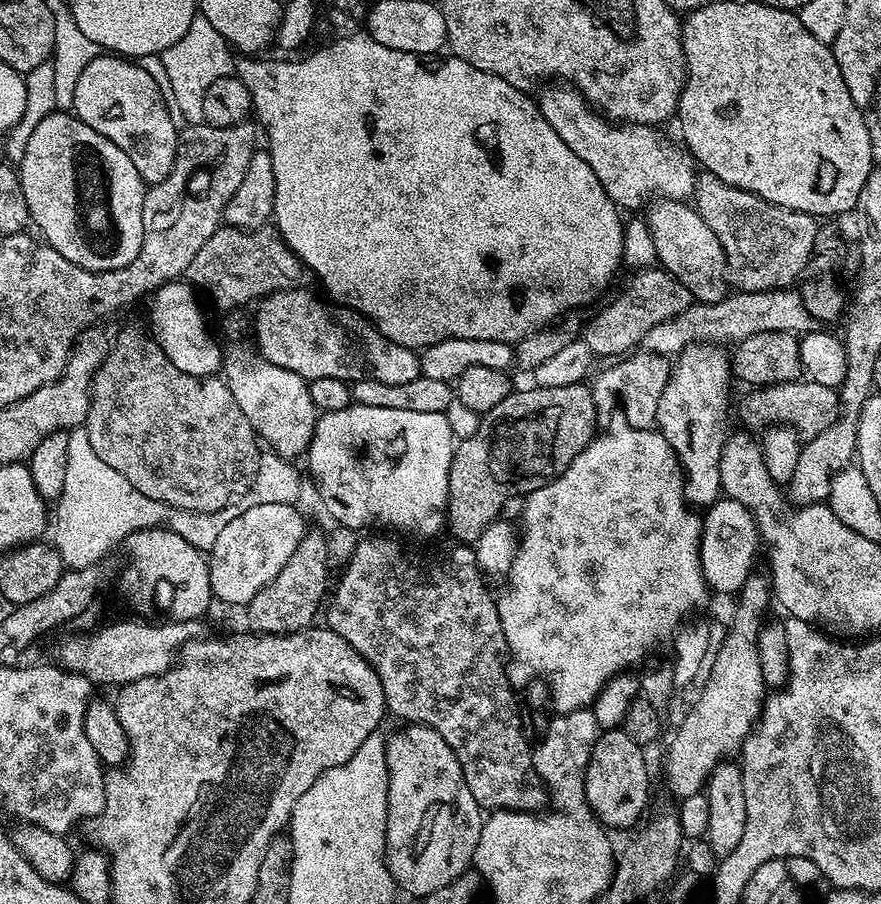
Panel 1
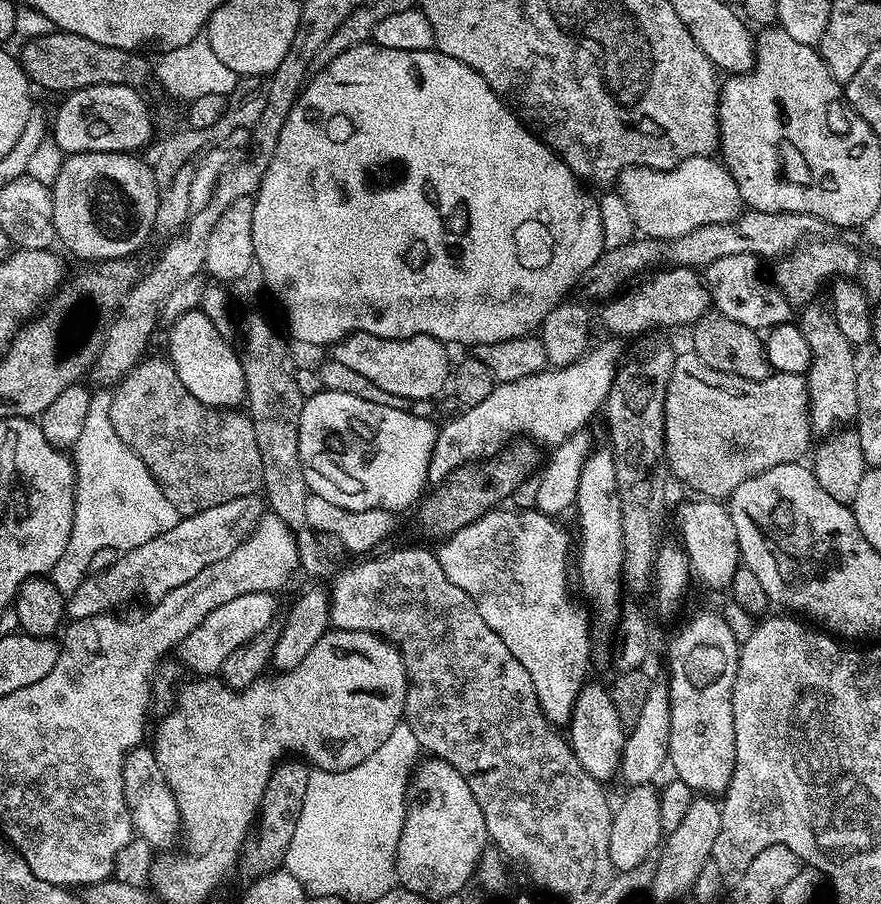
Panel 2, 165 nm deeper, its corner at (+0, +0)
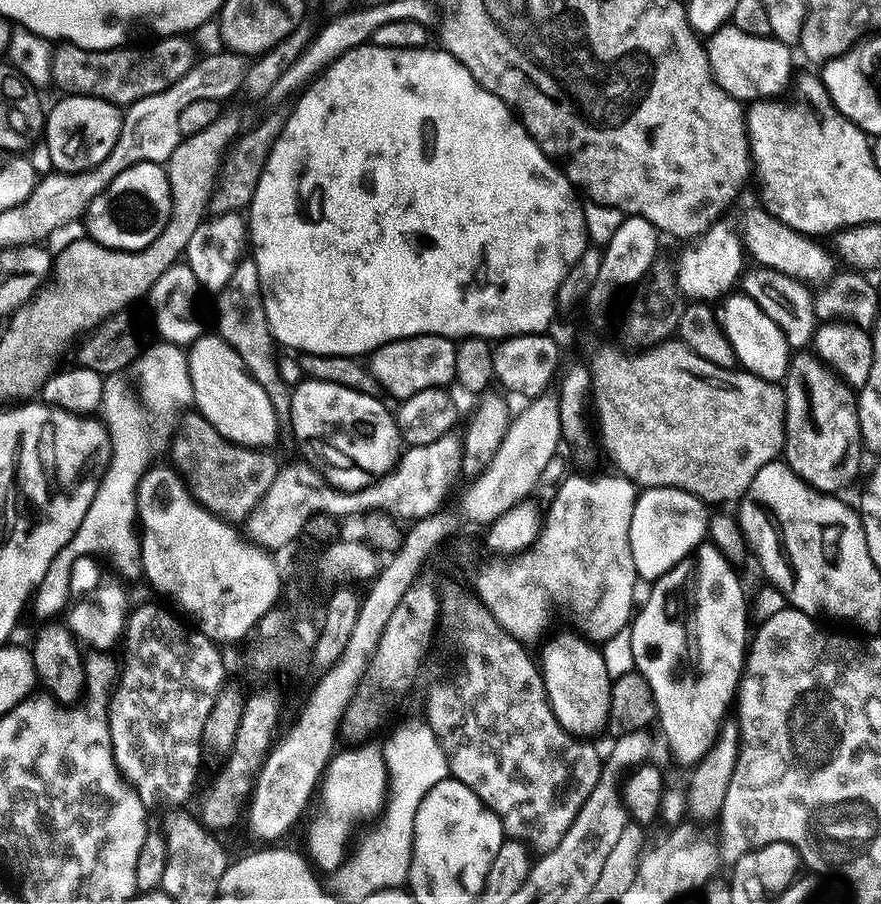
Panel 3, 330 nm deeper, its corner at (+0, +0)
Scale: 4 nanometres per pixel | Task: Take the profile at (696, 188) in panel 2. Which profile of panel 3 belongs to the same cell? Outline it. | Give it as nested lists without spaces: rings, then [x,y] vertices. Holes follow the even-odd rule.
[[[758,208],[744,220],[742,239],[749,257],[756,259],[757,265],[773,268],[809,286],[820,286],[837,275],[838,260],[831,251],[823,248],[819,239],[805,236],[798,230],[786,226],[771,212]]]

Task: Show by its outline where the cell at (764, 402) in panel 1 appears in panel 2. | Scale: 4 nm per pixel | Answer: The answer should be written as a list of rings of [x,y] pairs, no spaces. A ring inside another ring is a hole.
[[[694,354],[687,355],[677,355],[676,361],[672,364],[672,371],[667,373],[664,386],[664,459],[669,473],[675,479],[677,476],[686,487],[693,488],[696,491],[694,493],[701,497],[724,502],[731,497],[734,490],[738,490],[738,486],[742,486],[742,482],[746,482],[746,478],[762,474],[766,470],[770,470],[770,466],[797,463],[803,457],[800,455],[807,450],[808,439],[813,439],[814,436],[812,425],[808,421],[808,382],[803,375],[773,371],[772,375],[761,380],[747,380],[738,378],[734,374],[714,370],[710,366],[706,366],[706,362],[702,362]]]

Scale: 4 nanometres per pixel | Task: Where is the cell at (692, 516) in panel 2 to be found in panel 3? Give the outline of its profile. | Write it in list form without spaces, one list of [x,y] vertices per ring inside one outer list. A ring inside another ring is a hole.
[[[674,487],[643,489],[637,495],[628,531],[637,577],[653,582],[691,555],[707,537],[709,517],[704,501],[688,491]]]

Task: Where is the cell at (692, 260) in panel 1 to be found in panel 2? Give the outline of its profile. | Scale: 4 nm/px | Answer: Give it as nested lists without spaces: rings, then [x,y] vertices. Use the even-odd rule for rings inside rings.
[[[726,254],[724,258],[718,258],[706,265],[702,272],[702,279],[708,289],[711,307],[715,311],[730,318],[730,322],[738,322],[747,328],[771,330],[793,319],[794,305],[783,296],[766,272],[760,269],[760,264],[762,264],[761,257],[754,254]]]

